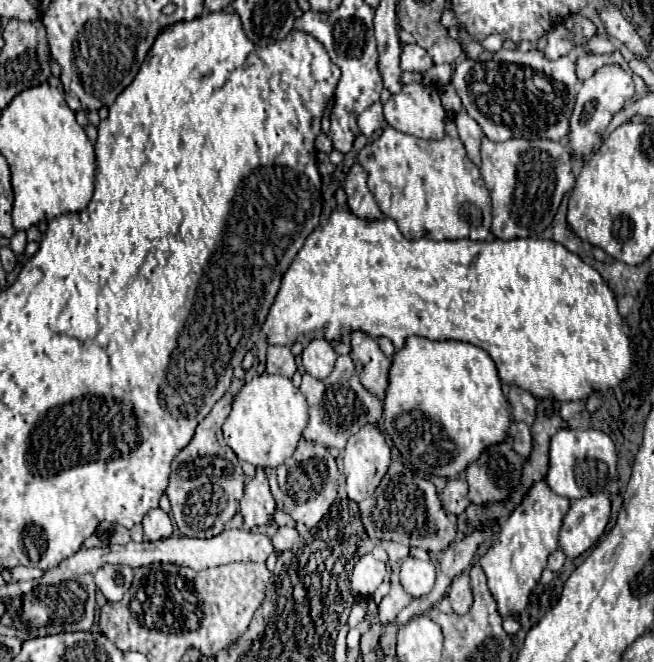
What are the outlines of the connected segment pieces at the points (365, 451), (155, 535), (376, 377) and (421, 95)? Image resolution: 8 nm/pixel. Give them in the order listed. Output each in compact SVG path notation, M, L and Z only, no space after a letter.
M366 425L360 433L348 439L342 463L348 497L360 503L376 491L380 479L386 475L390 465L390 447L378 429Z
M160 507L148 511L148 515L144 515L144 539L146 541L158 541L158 539L166 539L172 535L174 527L170 521L170 515L166 511L162 511Z
M350 331L350 357L354 361L354 367L358 371L360 383L374 393L376 397L384 397L384 391L388 387L388 369L390 359L380 351L378 343L364 331Z
M420 83L404 85L404 89L390 97L390 101L384 105L384 119L394 129L420 137L420 139L442 139L444 137L444 119L446 111L440 103L440 93L434 87L426 87Z

